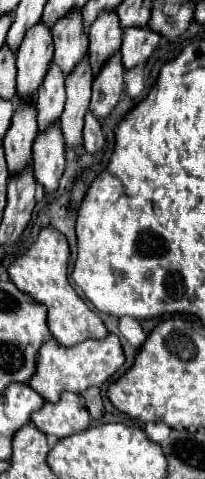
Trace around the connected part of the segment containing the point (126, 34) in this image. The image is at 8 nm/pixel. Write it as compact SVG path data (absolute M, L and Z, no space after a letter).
M127 27L123 31L123 43L121 43L123 65L127 69L143 65L149 59L149 55L155 51L159 39L161 35L149 31L149 27Z

